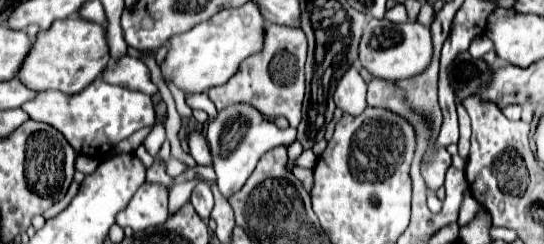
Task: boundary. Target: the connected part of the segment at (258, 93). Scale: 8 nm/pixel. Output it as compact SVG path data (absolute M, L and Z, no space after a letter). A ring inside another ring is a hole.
M265 25L265 47L257 55L249 55L249 59L241 63L233 79L223 83L221 87L209 89L207 95L215 103L217 111L233 103L249 103L261 113L285 117L291 127L297 127L301 121L301 103L305 95L305 49L307 39L299 27Z

